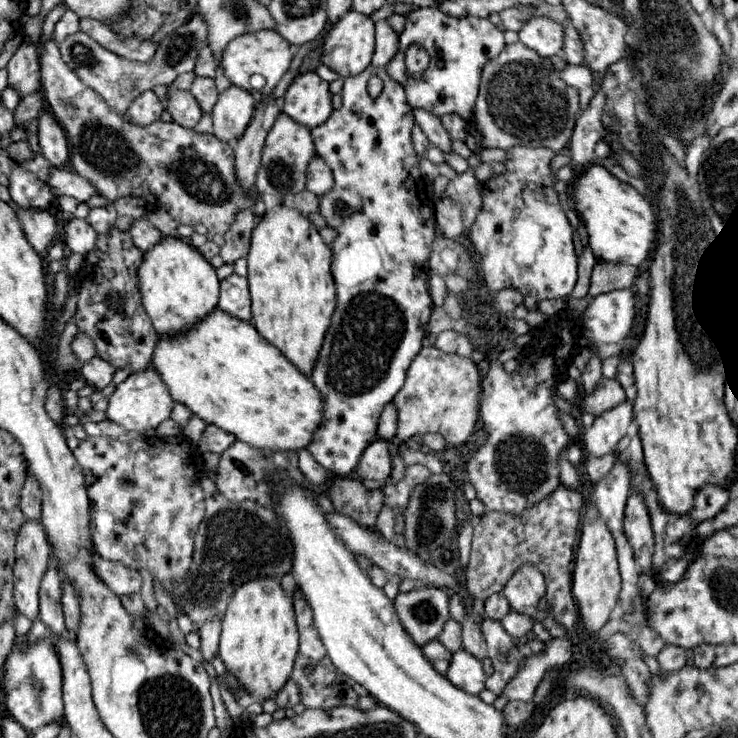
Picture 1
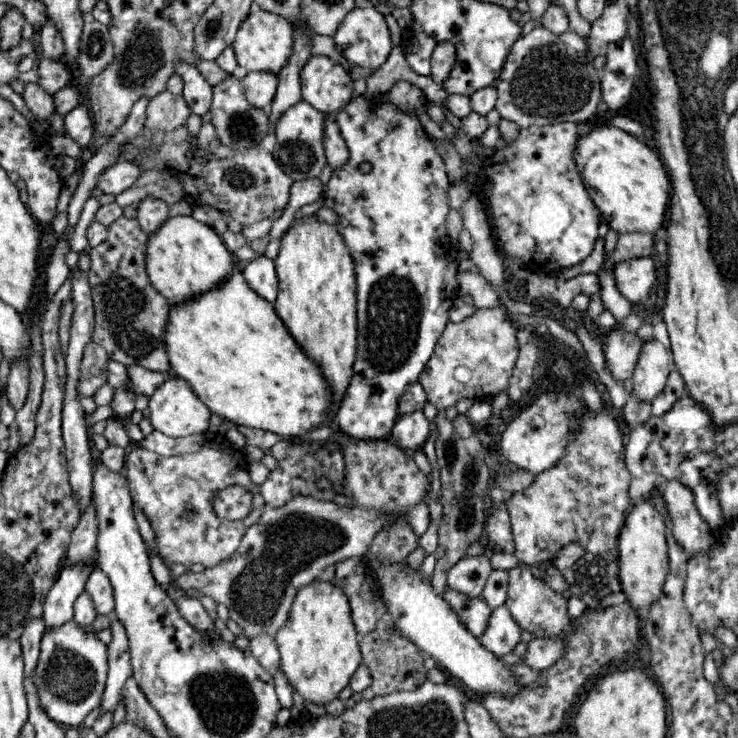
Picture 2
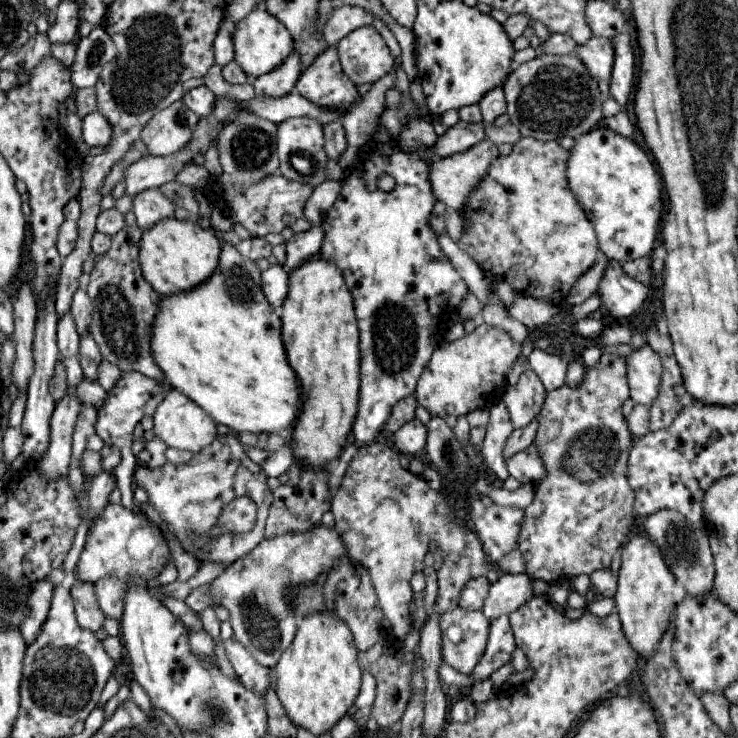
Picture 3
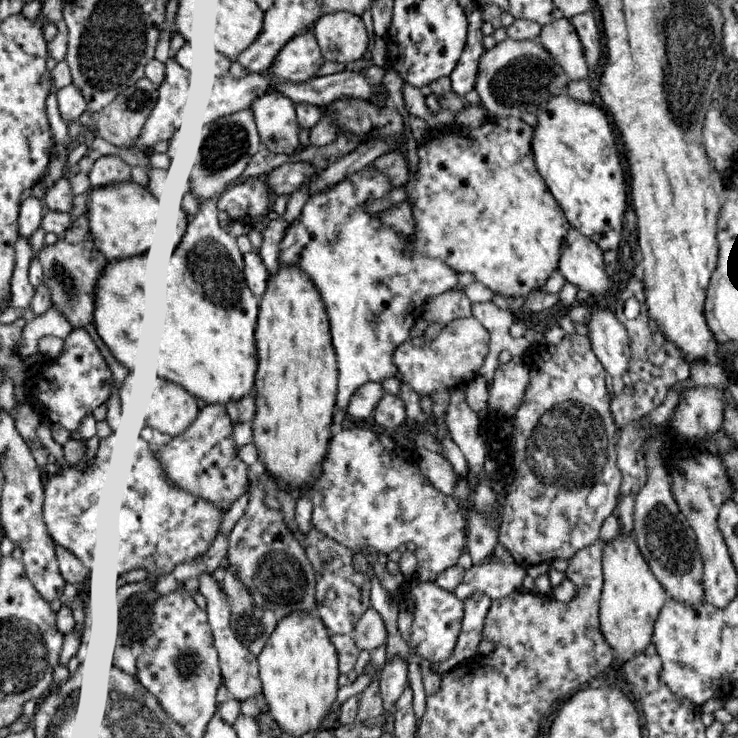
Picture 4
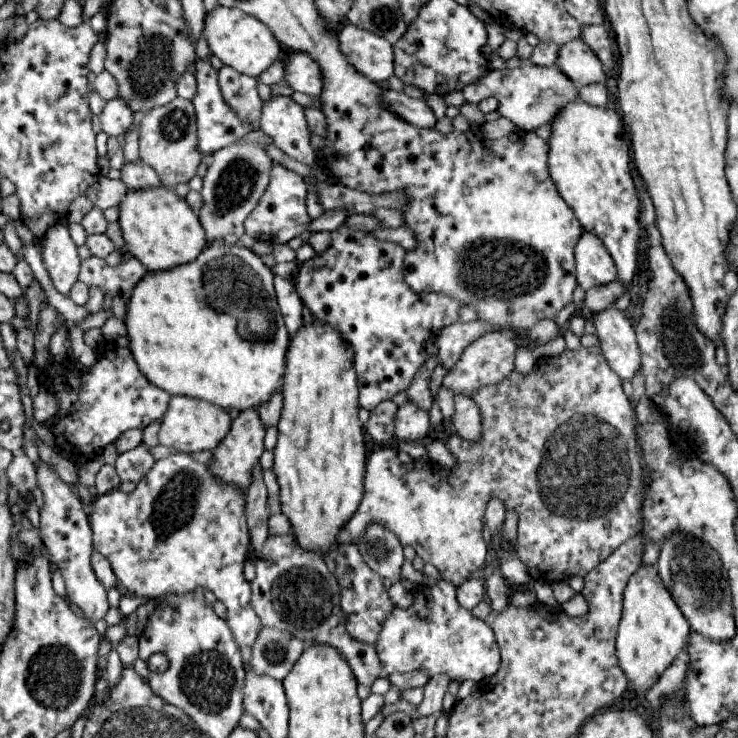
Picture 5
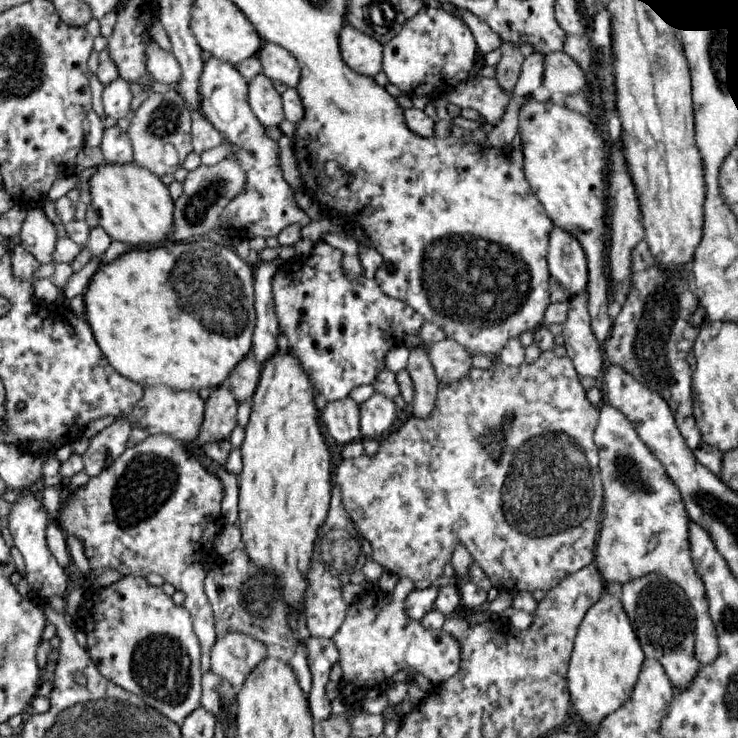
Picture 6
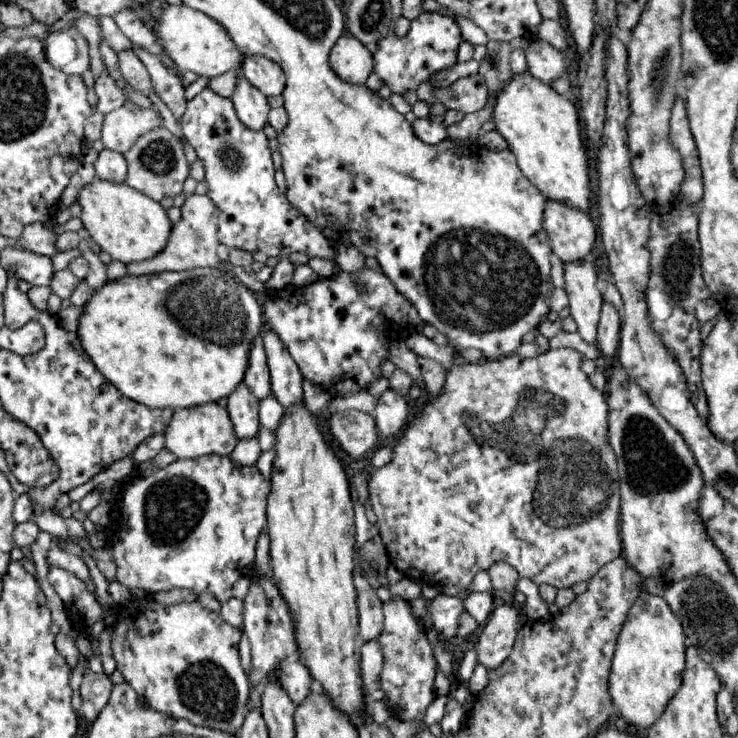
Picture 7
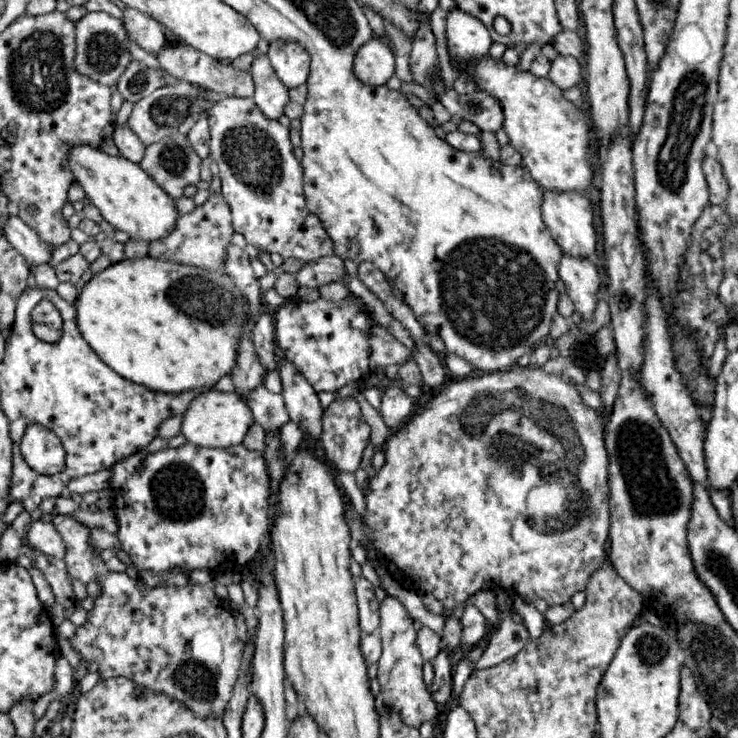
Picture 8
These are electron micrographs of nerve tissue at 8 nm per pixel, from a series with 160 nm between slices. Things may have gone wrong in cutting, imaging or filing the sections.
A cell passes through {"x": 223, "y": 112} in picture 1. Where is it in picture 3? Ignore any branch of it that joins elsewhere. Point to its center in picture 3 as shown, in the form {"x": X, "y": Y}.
{"x": 281, "y": 82}

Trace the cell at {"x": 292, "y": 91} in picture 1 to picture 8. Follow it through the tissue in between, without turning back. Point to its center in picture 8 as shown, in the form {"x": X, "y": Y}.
{"x": 290, "y": 61}

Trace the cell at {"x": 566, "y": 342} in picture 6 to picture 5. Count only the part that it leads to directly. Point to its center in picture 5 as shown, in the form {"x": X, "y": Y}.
{"x": 615, "y": 334}

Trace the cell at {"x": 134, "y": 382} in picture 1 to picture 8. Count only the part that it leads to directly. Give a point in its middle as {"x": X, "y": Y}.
{"x": 219, "y": 419}

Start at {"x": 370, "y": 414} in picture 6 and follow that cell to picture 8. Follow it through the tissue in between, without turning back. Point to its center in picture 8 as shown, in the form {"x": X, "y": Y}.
{"x": 395, "y": 407}

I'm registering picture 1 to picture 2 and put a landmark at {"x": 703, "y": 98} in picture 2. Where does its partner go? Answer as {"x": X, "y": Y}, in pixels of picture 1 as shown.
{"x": 682, "y": 139}

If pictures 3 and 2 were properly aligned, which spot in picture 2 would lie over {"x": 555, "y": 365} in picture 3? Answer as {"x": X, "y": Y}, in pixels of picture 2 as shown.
{"x": 552, "y": 348}

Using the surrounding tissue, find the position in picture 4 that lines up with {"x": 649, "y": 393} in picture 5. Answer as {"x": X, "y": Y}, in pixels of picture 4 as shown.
{"x": 628, "y": 376}

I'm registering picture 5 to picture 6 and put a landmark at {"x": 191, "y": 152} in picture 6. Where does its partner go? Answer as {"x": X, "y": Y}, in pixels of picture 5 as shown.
{"x": 206, "y": 160}

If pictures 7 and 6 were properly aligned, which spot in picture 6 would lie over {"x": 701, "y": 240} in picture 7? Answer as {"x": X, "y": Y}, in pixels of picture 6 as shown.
{"x": 696, "y": 260}

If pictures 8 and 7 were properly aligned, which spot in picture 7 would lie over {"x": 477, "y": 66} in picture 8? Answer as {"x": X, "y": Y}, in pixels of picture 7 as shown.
{"x": 451, "y": 57}

